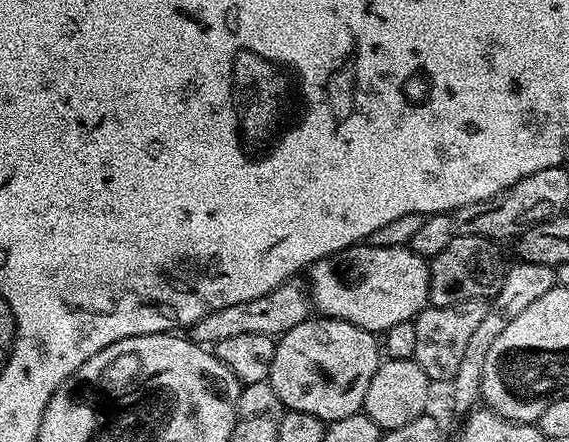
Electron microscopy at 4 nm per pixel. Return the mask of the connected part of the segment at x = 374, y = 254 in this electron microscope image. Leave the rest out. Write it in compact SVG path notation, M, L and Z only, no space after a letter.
M360 243L311 266L309 288L311 304L322 316L335 317L344 325L356 325L382 335L389 327L397 327L397 323L414 321L427 308L429 265L405 245L373 247L370 243Z

